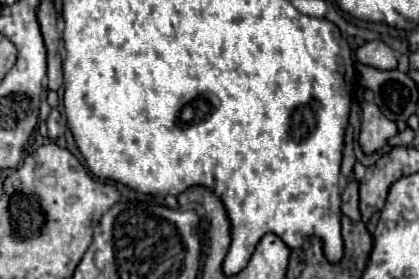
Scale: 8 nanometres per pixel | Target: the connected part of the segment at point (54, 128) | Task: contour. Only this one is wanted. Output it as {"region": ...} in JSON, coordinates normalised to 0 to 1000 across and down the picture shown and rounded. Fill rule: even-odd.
{"region":[[[124,391],[124,405],[119,405],[110,448],[115,448],[115,491],[119,491],[124,505],[134,505],[134,498],[143,498],[143,491],[153,484],[153,462],[148,462],[148,419],[143,419],[143,405],[138,405],[134,391]]]}

